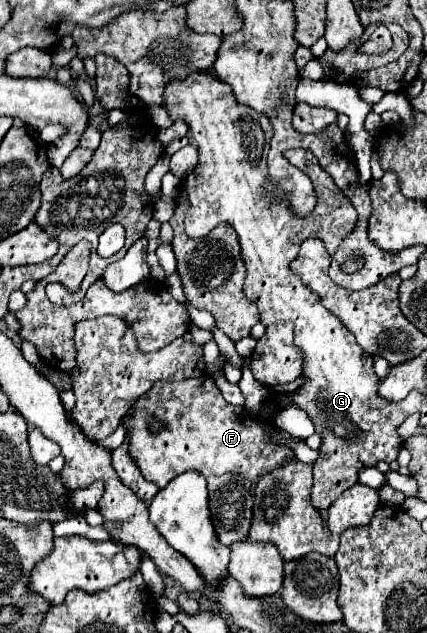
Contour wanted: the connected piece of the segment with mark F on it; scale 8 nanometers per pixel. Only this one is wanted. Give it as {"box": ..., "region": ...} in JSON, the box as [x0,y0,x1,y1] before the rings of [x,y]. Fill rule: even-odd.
{"box":[123,374,293,546],"region":[[[209,374],[181,382],[155,382],[155,386],[133,404],[133,410],[125,416],[123,426],[129,436],[129,456],[139,466],[145,480],[163,488],[175,476],[187,470],[199,470],[205,476],[209,488],[209,510],[213,516],[215,532],[219,536],[219,542],[225,546],[231,546],[237,540],[245,540],[249,534],[253,516],[253,486],[257,484],[257,478],[285,464],[285,458],[289,460],[293,456],[291,448],[265,442],[265,426],[253,420],[245,408],[229,404]],[[153,420],[161,422],[163,428],[153,432]]]}

